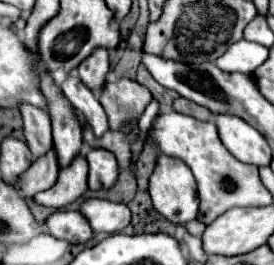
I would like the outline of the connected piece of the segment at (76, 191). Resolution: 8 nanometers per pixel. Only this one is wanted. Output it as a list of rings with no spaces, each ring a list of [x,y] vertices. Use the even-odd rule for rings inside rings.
[[[78,154],[68,166],[60,168],[56,184],[44,192],[38,192],[34,200],[42,206],[52,208],[68,206],[88,190],[86,178],[88,178],[88,162],[82,154]]]

